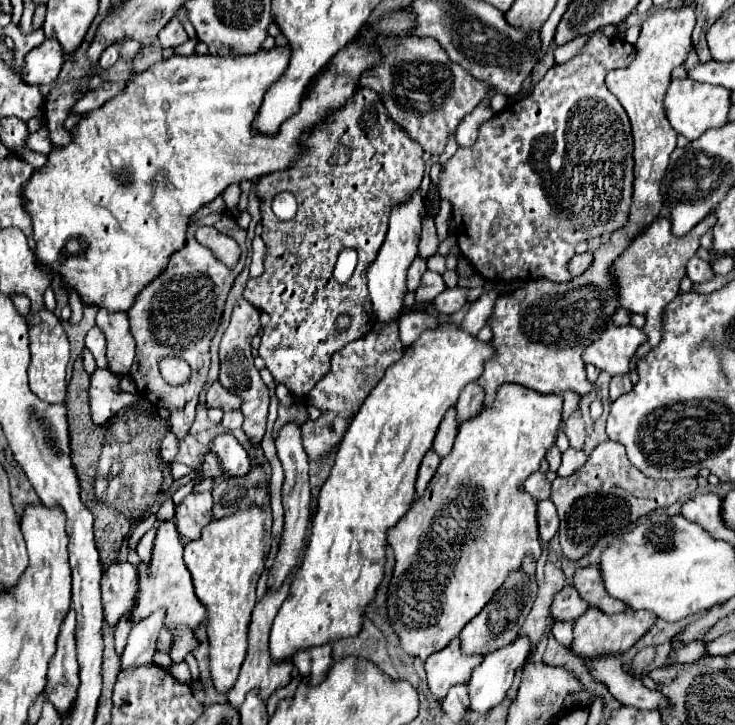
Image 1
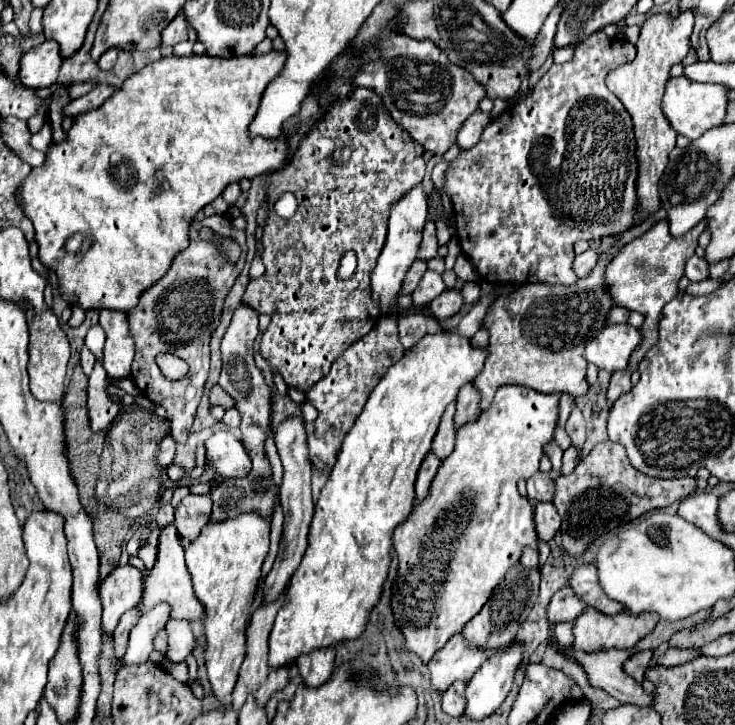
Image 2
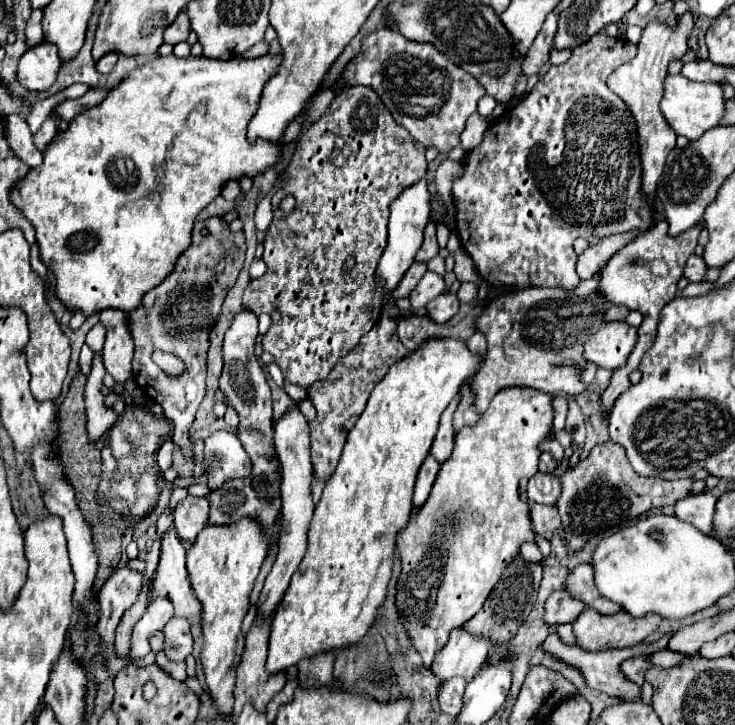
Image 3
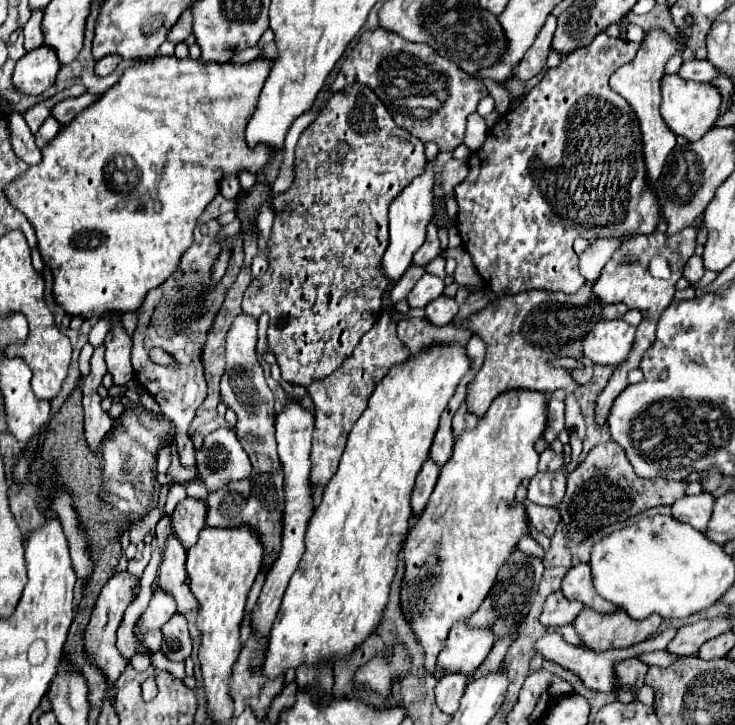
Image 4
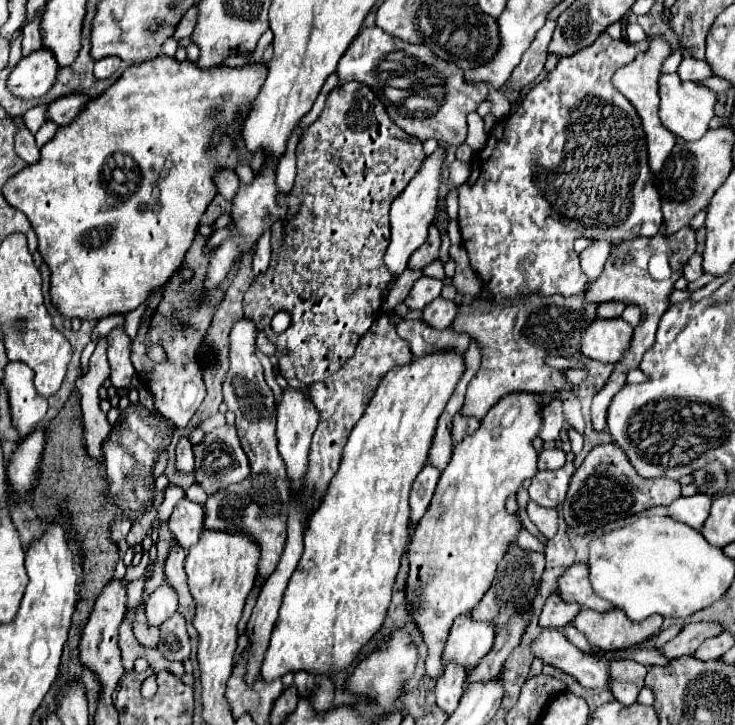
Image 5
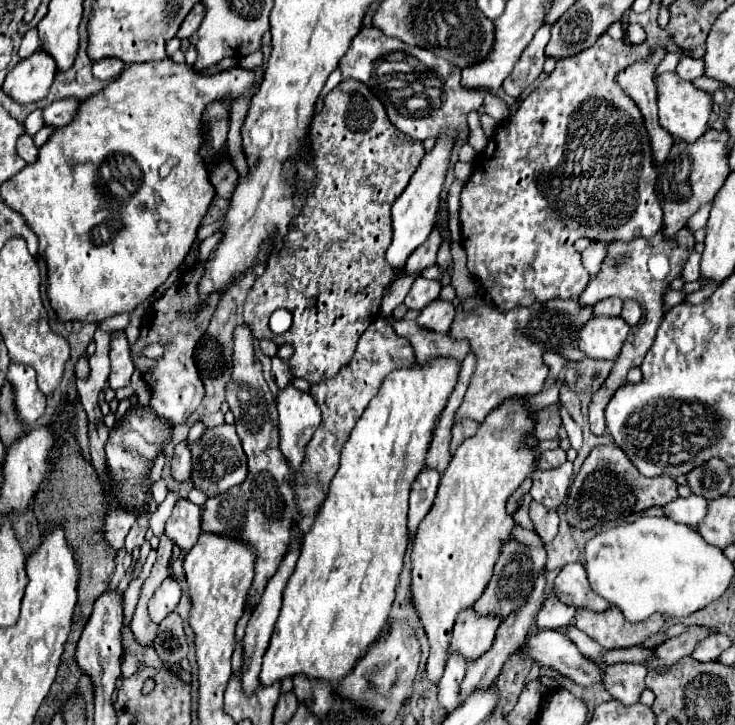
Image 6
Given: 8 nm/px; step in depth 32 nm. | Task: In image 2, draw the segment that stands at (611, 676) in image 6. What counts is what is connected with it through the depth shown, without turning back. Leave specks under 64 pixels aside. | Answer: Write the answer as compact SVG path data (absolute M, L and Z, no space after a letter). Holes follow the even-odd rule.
M642 650L624 662L624 672L642 684L644 672L650 668L650 662L652 662L652 650Z

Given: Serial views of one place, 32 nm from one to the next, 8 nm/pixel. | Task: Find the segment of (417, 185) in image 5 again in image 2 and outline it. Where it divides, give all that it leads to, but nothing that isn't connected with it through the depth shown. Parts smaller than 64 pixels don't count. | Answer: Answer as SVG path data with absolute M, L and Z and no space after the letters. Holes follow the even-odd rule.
M418 184L408 194L404 194L400 198L400 202L394 202L394 206L390 210L388 238L386 238L384 250L378 258L378 264L372 272L372 296L378 302L382 316L386 316L390 308L396 308L402 280L404 280L408 268L412 266L412 262L416 260L416 252L418 252L420 240L422 240L422 228L426 224L426 218L428 218L428 194L424 192L422 184Z

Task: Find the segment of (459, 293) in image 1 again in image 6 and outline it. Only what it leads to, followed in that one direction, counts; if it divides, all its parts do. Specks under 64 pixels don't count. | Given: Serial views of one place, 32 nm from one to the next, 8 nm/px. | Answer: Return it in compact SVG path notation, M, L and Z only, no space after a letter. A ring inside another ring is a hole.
M434 300L420 312L416 322L420 324L420 328L432 328L432 332L448 332L454 316L456 316L456 310L452 302Z

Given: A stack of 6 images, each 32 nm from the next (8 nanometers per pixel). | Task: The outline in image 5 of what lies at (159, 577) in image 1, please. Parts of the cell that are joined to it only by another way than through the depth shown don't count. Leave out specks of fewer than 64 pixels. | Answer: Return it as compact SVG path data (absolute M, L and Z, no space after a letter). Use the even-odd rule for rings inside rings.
M174 542L172 548L170 548L170 554L166 558L166 564L164 564L164 572L166 572L166 582L170 582L176 590L178 590L178 596L180 596L180 606L188 606L188 608L194 608L194 600L188 592L188 584L186 584L186 572L184 572L184 550Z

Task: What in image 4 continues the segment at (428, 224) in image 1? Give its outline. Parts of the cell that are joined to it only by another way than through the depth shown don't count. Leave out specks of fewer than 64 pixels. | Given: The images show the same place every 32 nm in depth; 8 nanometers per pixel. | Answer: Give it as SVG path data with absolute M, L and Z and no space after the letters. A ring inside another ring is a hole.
M434 224L428 226L428 236L426 242L416 250L416 254L412 256L412 264L416 266L426 266L428 262L432 262L436 256L440 256L440 240L438 240L438 230Z

